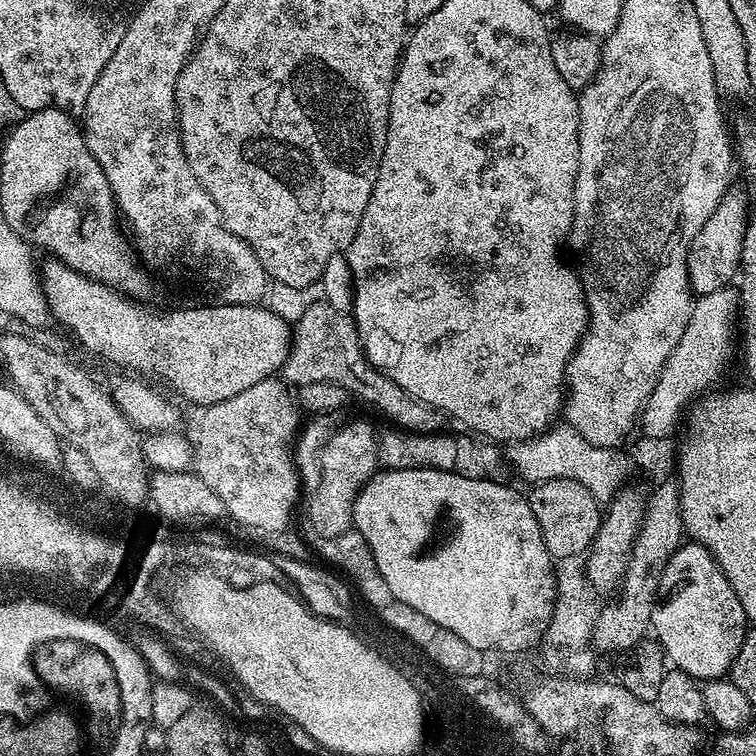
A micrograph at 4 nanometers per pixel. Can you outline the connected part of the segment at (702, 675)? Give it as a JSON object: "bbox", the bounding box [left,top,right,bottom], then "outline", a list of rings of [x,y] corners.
{"bbox":[650,542,750,682],"outline":[[[684,542],[670,558],[665,572],[661,576],[660,591],[655,602],[650,628],[653,628],[655,639],[664,647],[664,655],[672,660],[677,669],[693,676],[697,682],[718,680],[727,677],[732,671],[738,650],[744,641],[744,633],[748,631],[750,621],[738,602],[738,594],[724,577],[724,571],[716,564],[716,559],[706,548],[695,542]]]}

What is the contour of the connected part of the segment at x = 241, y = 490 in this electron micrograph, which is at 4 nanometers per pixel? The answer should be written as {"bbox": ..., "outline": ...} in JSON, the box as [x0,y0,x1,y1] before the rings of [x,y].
{"bbox":[194,378,302,530],"outline":[[[269,378],[258,382],[254,386],[250,386],[250,390],[242,390],[242,394],[234,394],[234,398],[226,398],[226,402],[207,405],[207,407],[203,409],[203,412],[204,417],[200,420],[200,437],[194,440],[194,471],[196,475],[204,479],[206,486],[210,486],[210,490],[214,490],[214,494],[218,494],[218,498],[222,498],[225,513],[227,513],[229,517],[232,515],[245,529],[250,530],[254,524],[287,529],[289,525],[293,523],[291,522],[292,511],[295,510],[296,504],[298,508],[298,501],[302,496],[300,478],[296,471],[296,462],[294,459],[294,445],[298,439],[298,433],[302,428],[302,419],[300,420],[300,416],[302,417],[302,409],[300,405],[296,403],[289,385],[285,384],[283,379]]]}

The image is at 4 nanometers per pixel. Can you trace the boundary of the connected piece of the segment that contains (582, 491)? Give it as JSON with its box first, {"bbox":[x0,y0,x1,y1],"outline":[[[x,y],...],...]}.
{"bbox":[527,479,602,561],"outline":[[[559,479],[544,481],[541,484],[535,485],[531,491],[532,496],[529,495],[527,501],[532,508],[534,518],[538,522],[540,538],[544,541],[548,553],[557,561],[568,557],[583,557],[591,549],[594,538],[600,529],[602,519],[602,506],[594,498],[594,494],[586,486],[580,485],[577,481]]]}

